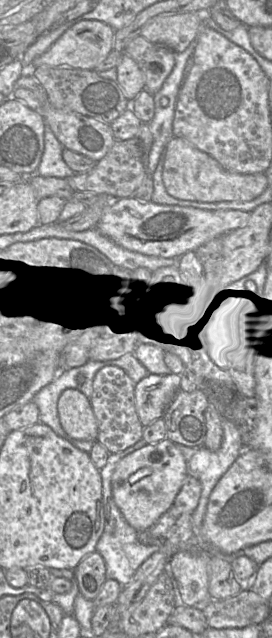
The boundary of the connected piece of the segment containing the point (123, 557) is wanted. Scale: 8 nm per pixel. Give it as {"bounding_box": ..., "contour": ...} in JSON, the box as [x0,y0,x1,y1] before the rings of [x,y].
{"bounding_box":[95,439,159,586],"contour":[[[141,439],[133,446],[128,447],[121,452],[109,455],[106,465],[100,469],[100,474],[102,477],[103,505],[105,510],[106,523],[103,533],[96,544],[95,552],[99,553],[105,562],[106,577],[108,579],[117,581],[121,586],[127,585],[131,581],[139,566],[153,552],[159,549],[159,544],[152,543],[151,541],[149,542],[149,544],[143,544],[138,540],[139,532],[131,525],[129,525],[129,523],[121,514],[113,499],[111,487],[111,478],[118,462],[126,455],[145,446],[146,444],[148,443]]]}

